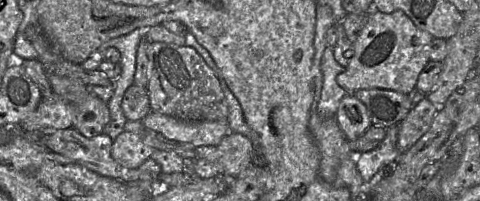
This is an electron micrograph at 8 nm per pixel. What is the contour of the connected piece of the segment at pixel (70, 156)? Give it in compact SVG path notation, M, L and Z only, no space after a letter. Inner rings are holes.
M74 128L64 130L46 129L40 131L22 131L28 132L29 136L36 140L40 145L44 146L49 151L53 152L53 160L61 165L78 164L101 176L113 178L124 183L135 183L139 179L139 168L129 169L119 165L112 157L111 150L113 140L106 134L100 134L92 138L87 138L80 134Z

